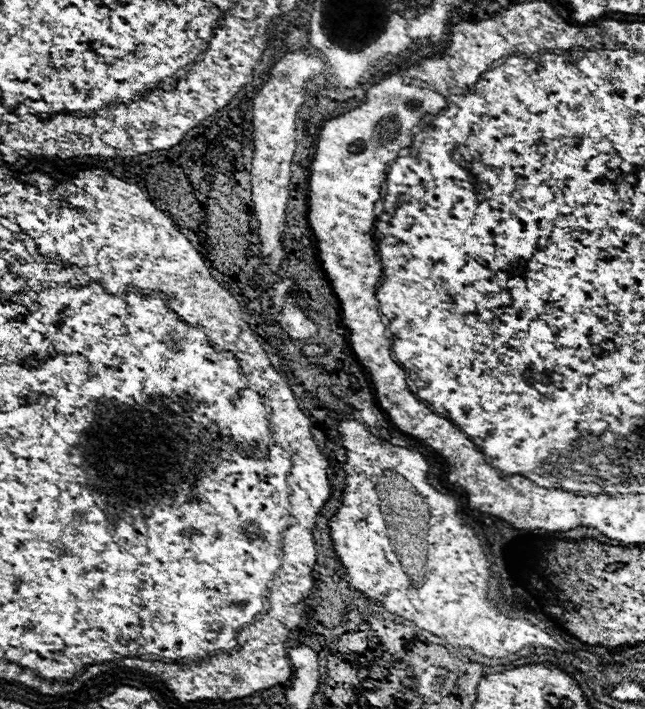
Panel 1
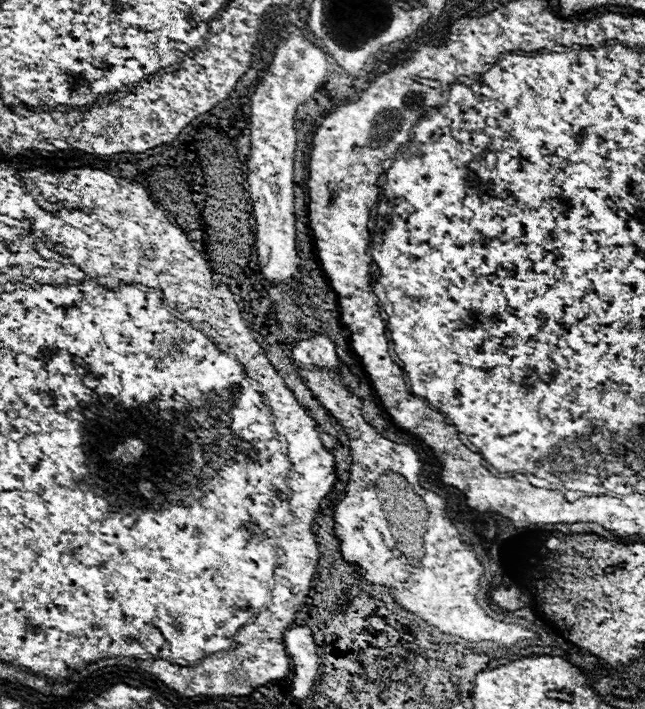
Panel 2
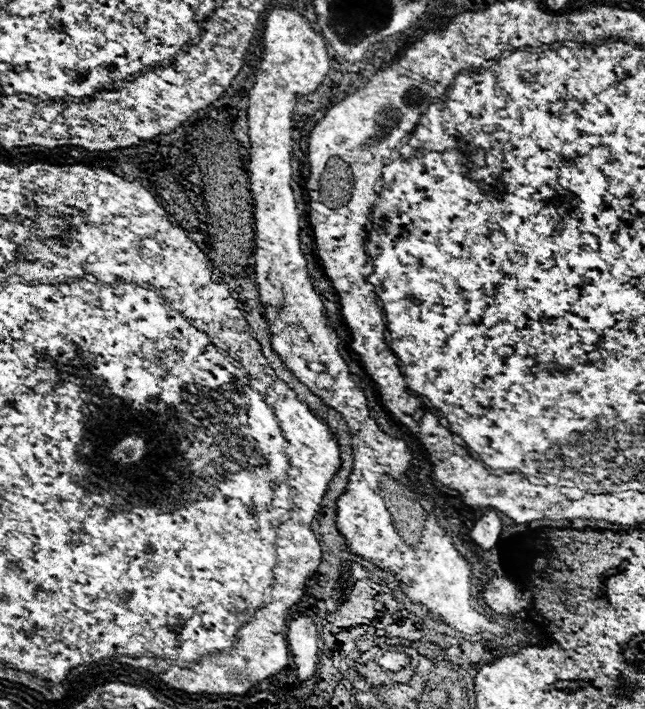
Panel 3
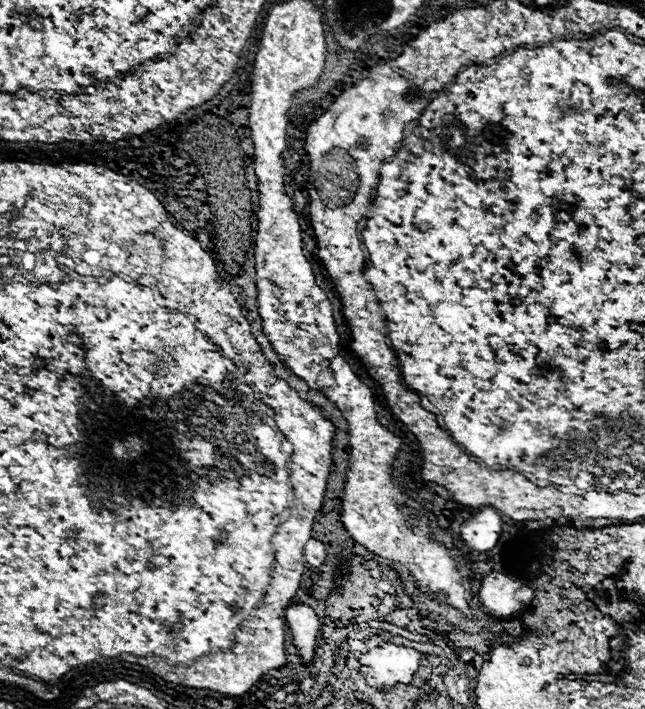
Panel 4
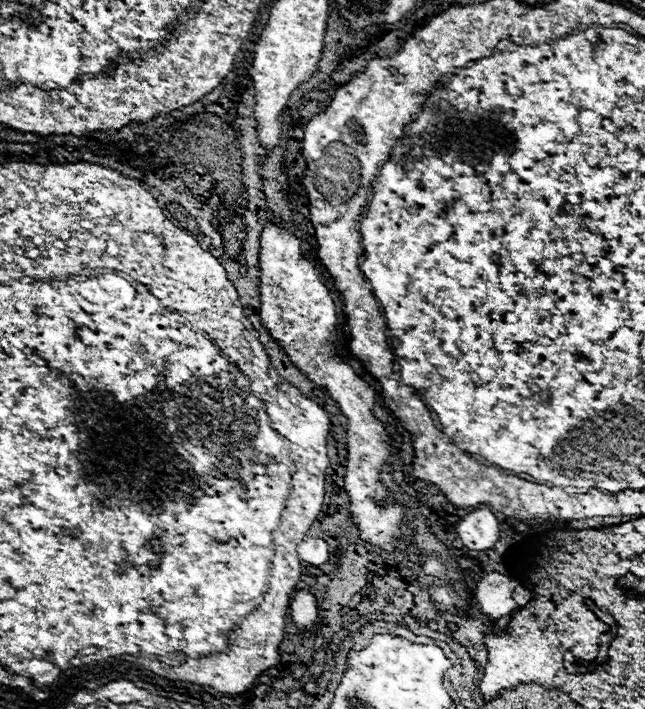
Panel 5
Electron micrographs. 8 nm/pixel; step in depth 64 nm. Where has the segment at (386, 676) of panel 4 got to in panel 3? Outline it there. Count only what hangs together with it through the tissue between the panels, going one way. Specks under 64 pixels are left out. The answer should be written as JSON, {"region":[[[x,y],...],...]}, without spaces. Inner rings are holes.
{"region":[[[384,650],[380,656],[376,656],[376,662],[384,668],[384,670],[400,670],[402,666],[408,664],[408,658],[404,654],[398,654],[394,650]]]}

